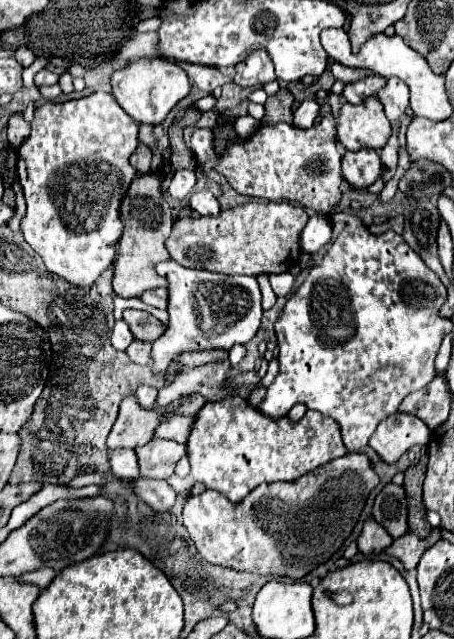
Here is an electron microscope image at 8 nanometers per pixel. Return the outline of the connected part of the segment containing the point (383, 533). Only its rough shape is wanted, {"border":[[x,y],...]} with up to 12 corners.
{"border":[[373,518],[357,540],[365,556],[383,552],[393,538]]}

